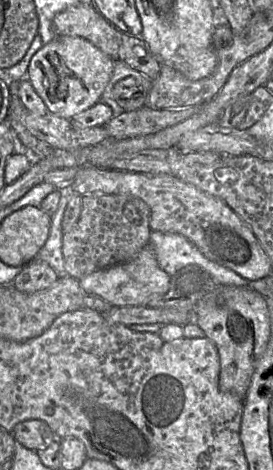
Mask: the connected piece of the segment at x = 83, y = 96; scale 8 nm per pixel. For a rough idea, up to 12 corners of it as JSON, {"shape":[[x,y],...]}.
{"shape":[[56,36],[26,77],[50,113],[71,120],[101,100],[113,60]]}

